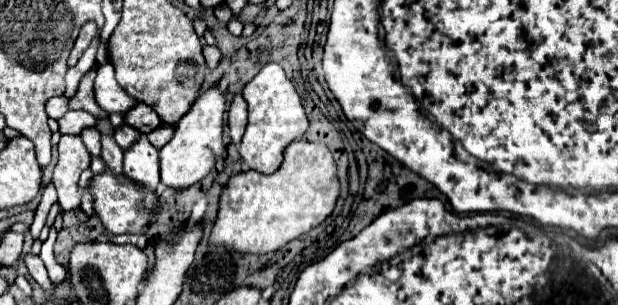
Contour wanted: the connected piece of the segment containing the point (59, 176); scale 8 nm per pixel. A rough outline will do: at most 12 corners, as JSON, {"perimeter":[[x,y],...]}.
{"perimeter":[[62,135],[54,187],[64,211],[80,207],[78,177],[92,155],[80,135]]}

